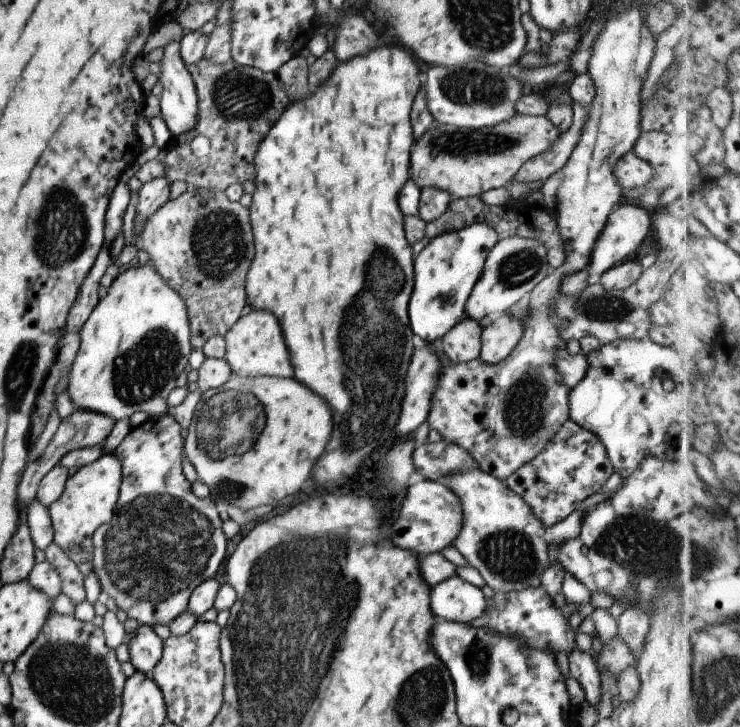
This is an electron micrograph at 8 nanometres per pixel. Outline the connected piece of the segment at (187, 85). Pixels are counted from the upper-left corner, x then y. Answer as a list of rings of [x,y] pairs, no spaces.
[[[170,42],[163,48],[164,54],[162,54],[160,61],[161,72],[158,77],[162,82],[162,94],[158,97],[161,117],[168,125],[173,141],[178,136],[184,136],[186,132],[196,128],[196,124],[198,124],[198,98],[195,82],[180,54],[180,42]]]

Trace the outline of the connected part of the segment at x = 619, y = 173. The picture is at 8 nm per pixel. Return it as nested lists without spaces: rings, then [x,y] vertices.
[[[632,150],[614,164],[614,176],[618,184],[628,191],[635,188],[647,188],[654,174],[654,162],[638,158]]]

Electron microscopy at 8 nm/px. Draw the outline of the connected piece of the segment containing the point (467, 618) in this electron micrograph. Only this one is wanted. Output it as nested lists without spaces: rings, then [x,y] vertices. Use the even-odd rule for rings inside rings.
[[[456,574],[432,588],[430,608],[438,620],[472,625],[486,610],[486,597]]]

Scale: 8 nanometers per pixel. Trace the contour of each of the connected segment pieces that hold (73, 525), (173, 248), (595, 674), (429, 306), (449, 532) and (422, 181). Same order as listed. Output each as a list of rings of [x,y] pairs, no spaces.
[[[103,454],[90,464],[80,467],[65,484],[63,495],[49,506],[53,526],[53,542],[56,542],[66,556],[78,566],[81,574],[87,577],[94,568],[91,559],[94,555],[92,537],[96,529],[115,516],[122,476],[122,462],[118,456]]]
[[[188,190],[169,200],[148,218],[136,238],[136,247],[148,252],[149,262],[154,264],[156,272],[182,296],[188,308],[191,348],[202,348],[214,335],[224,337],[242,316],[242,308],[247,304],[246,274],[252,266],[256,248],[249,209],[239,201],[231,201],[225,192],[212,192],[207,197],[201,197],[198,192]]]
[[[574,646],[574,650],[567,654],[570,674],[584,689],[586,703],[592,708],[598,709],[600,706],[600,671],[597,668],[595,660],[590,653],[583,652]]]
[[[470,224],[462,230],[452,230],[430,239],[430,244],[420,251],[413,262],[414,286],[410,298],[410,328],[413,334],[418,334],[426,343],[438,344],[441,338],[462,320],[468,319],[466,303],[472,292],[473,286],[481,278],[486,257],[492,247],[498,242],[498,234],[493,225]]]
[[[423,481],[407,487],[396,520],[390,526],[390,540],[402,550],[412,550],[416,554],[441,553],[444,548],[453,546],[460,528],[464,510],[458,496],[442,482]]]
[[[516,113],[512,120],[482,128],[458,128],[439,123],[414,142],[409,175],[420,188],[438,188],[448,192],[452,200],[479,197],[488,190],[506,187],[523,164],[550,150],[560,136],[562,132],[546,115]]]

